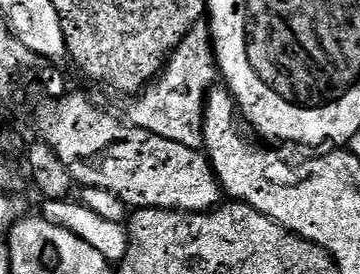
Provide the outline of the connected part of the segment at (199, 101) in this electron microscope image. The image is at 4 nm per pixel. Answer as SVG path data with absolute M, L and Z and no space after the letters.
M203 24L194 26L152 81L149 87L151 102L147 98L132 97L131 110L135 114L147 114L151 110L149 129L157 136L165 136L165 140L177 140L177 144L202 147L207 96L219 77L219 64L215 60L215 43L211 40L210 29Z

